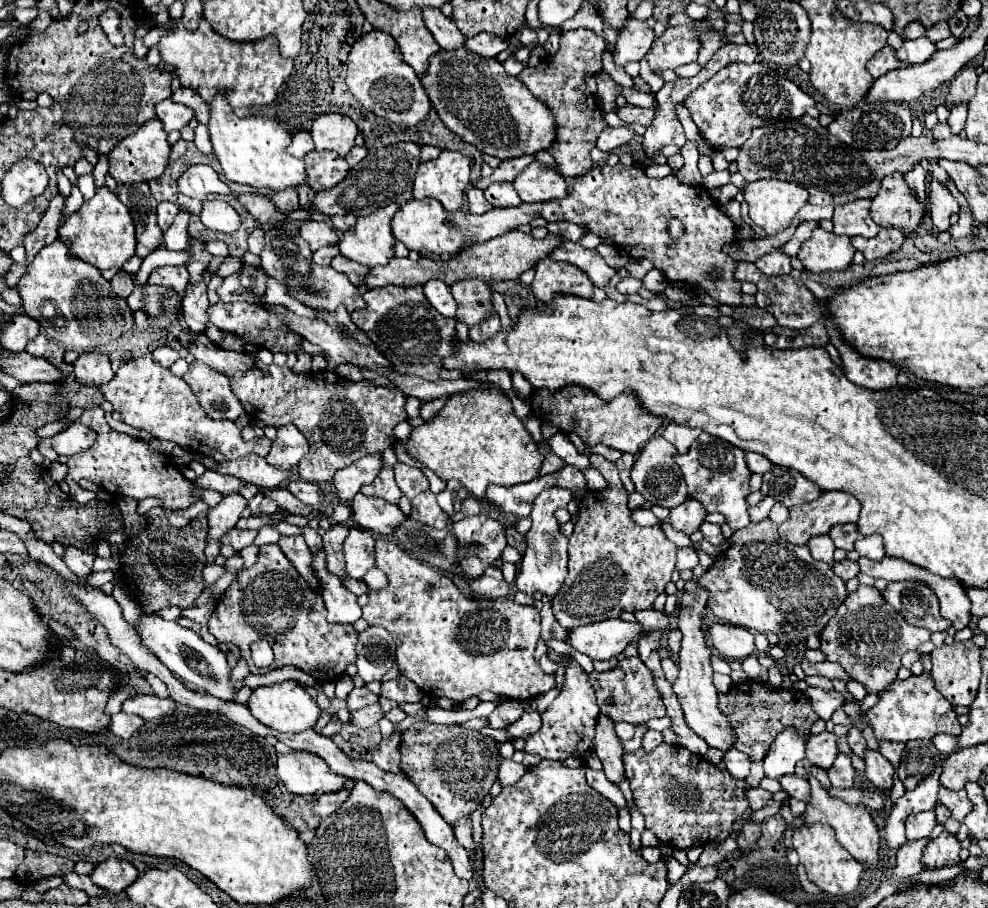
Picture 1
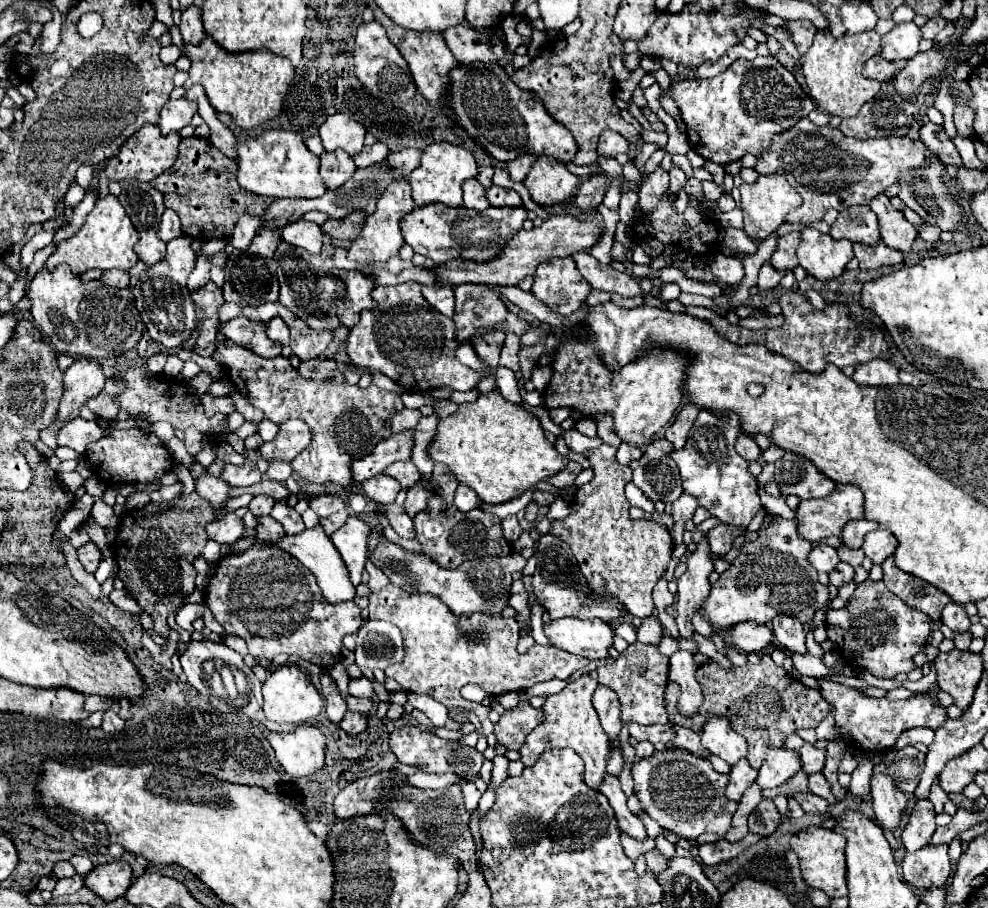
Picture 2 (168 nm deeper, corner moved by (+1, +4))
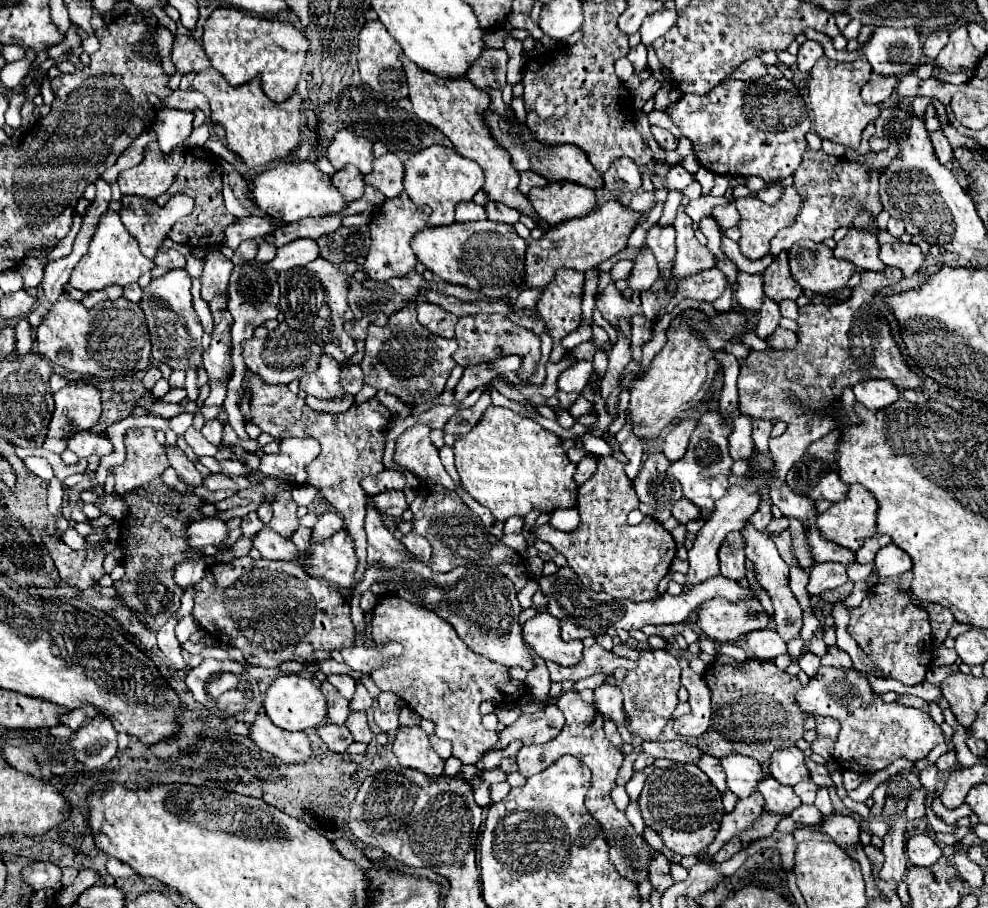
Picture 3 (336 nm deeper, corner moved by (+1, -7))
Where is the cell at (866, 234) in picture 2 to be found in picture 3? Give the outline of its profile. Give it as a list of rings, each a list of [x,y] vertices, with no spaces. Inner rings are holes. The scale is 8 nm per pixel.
[[[850,228],[846,238],[842,238],[834,248],[836,258],[850,260],[858,270],[884,270],[884,262],[878,258],[876,234],[864,228]]]

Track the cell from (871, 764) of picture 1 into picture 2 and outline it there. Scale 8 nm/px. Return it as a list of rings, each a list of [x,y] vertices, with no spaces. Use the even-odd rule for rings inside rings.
[[[878,773],[872,777],[872,805],[874,805],[874,815],[880,827],[896,833],[906,813],[908,797],[900,793],[892,785],[892,779],[886,777],[884,773]]]

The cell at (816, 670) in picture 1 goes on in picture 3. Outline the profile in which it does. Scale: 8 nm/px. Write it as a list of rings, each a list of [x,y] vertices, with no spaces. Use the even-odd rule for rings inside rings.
[[[750,524],[746,528],[742,528],[742,534],[744,534],[746,544],[748,544],[746,546],[746,558],[754,564],[756,580],[760,582],[760,586],[768,592],[768,596],[772,600],[772,606],[774,606],[772,618],[774,618],[774,624],[776,624],[776,632],[780,634],[780,638],[784,642],[790,642],[800,634],[800,630],[802,630],[802,614],[804,614],[800,604],[798,604],[798,600],[794,598],[794,594],[788,588],[788,568],[790,566],[780,558],[776,544],[766,534],[756,532],[756,528],[752,528]]]

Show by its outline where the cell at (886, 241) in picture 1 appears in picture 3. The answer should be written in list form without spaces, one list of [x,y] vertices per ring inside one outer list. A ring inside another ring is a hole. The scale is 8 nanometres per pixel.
[[[886,268],[882,272],[860,272],[860,276],[860,284],[852,288],[852,294],[846,302],[830,306],[806,304],[798,308],[800,316],[796,320],[796,348],[766,348],[762,352],[750,350],[746,358],[738,360],[740,412],[752,420],[776,418],[788,426],[780,438],[774,438],[770,442],[770,454],[774,460],[774,470],[770,476],[772,488],[782,488],[786,472],[806,452],[806,448],[836,428],[836,420],[832,416],[820,416],[820,412],[830,408],[830,404],[842,396],[842,388],[870,378],[888,378],[898,386],[898,390],[920,388],[920,378],[908,368],[906,360],[902,358],[896,342],[892,340],[888,322],[880,318],[876,310],[860,310],[860,306],[864,306],[878,288],[894,286],[902,278],[902,272],[898,268]],[[790,398],[800,400],[810,410],[818,410],[818,414],[806,416],[802,412],[796,412],[798,408],[786,406]]]

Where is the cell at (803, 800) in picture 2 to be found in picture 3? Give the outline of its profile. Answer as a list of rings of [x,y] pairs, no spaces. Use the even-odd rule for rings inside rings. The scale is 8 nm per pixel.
[[[832,812],[830,816],[822,816],[820,820],[822,832],[826,832],[840,848],[848,848],[860,842],[860,826],[852,816],[844,816]]]

